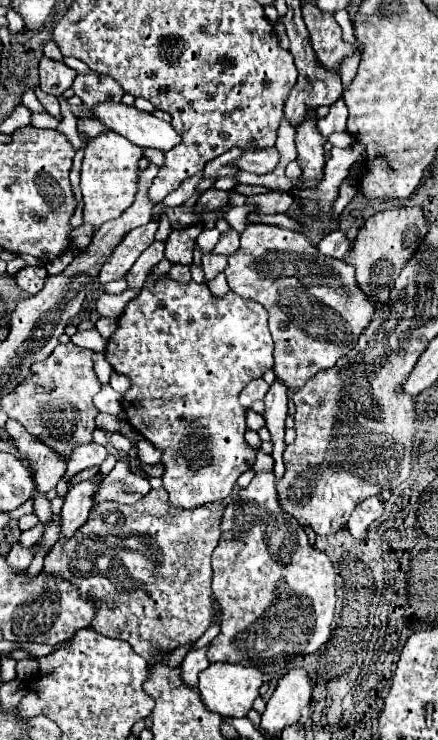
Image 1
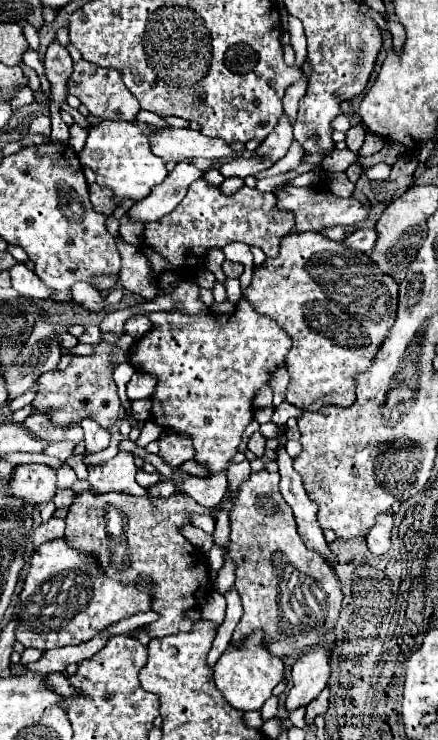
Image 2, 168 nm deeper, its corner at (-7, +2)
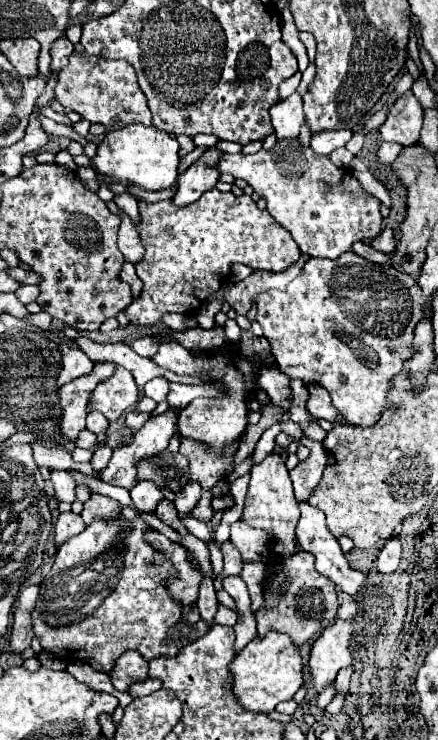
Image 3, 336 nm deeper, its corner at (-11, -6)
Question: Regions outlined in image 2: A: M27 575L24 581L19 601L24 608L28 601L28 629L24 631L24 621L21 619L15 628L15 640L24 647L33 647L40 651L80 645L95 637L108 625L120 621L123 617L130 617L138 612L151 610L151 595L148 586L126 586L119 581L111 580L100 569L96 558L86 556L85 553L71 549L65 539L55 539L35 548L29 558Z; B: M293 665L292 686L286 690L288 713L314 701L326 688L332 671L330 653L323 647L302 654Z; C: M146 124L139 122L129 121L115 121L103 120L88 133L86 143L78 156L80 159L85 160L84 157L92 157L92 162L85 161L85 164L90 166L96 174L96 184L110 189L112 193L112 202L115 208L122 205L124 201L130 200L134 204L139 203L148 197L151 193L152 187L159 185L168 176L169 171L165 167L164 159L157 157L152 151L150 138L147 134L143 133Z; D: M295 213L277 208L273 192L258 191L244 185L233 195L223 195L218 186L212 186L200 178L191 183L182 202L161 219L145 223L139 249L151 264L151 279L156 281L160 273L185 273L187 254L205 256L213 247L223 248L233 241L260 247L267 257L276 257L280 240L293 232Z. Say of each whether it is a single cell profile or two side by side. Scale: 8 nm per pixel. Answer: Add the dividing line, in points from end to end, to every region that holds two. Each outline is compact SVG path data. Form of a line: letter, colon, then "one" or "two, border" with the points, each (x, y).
A: one
B: one
C: one
D: one

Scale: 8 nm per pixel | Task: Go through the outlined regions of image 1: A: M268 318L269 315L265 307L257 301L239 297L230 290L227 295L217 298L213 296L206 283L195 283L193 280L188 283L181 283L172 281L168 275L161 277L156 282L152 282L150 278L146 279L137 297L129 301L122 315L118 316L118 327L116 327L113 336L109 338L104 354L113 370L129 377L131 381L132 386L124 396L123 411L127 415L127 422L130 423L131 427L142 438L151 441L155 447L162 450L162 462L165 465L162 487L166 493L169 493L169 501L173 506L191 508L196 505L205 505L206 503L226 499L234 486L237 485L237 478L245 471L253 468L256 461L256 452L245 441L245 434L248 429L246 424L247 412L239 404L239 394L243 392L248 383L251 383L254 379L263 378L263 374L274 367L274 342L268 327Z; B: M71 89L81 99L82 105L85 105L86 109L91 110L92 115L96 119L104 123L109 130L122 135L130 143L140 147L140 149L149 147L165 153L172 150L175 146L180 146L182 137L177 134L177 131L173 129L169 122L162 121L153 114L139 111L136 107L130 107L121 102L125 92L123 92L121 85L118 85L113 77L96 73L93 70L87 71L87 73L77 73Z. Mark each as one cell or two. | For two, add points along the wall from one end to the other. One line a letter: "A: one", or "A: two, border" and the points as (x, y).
A: one
B: two, border (121, 103), (112, 101), (102, 102), (91, 111)

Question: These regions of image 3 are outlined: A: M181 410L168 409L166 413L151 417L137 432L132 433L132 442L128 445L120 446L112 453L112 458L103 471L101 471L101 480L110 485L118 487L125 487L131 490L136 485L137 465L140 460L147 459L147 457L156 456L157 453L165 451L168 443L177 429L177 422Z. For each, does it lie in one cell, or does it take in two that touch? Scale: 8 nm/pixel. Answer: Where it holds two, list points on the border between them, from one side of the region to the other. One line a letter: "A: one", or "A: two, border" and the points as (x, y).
A: one

